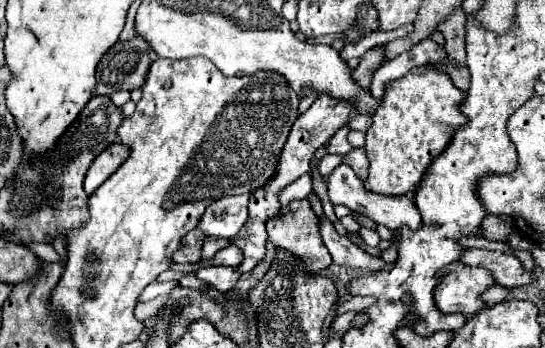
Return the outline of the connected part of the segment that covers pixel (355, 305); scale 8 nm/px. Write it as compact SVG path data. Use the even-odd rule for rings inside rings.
M355 296L347 301L347 303L341 303L341 305L337 307L337 313L335 313L335 315L341 315L341 313L345 313L345 311L360 313L365 311L365 309L369 308L375 302L376 299L371 296Z

